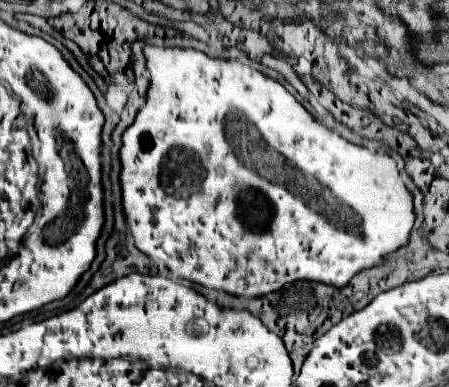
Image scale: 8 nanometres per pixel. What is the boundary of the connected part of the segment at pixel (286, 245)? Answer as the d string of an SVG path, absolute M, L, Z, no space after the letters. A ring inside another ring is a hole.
M144 46L146 64L150 72L150 88L146 94L146 106L138 112L136 122L124 132L124 146L120 150L122 160L122 198L124 212L134 236L136 246L156 262L164 264L176 276L186 278L190 282L202 284L206 288L224 290L236 296L262 296L280 290L284 284L294 280L320 280L334 286L344 286L348 280L382 260L382 256L394 252L396 248L408 242L408 234L414 224L414 208L412 196L406 190L404 182L398 176L396 160L388 152L370 152L368 148L354 146L346 142L336 132L320 126L296 100L294 96L278 82L262 76L256 68L234 62L234 60L218 60L208 58L198 50L182 50L182 48L158 48ZM232 114L242 114L242 126L236 130L228 130L232 124Z

